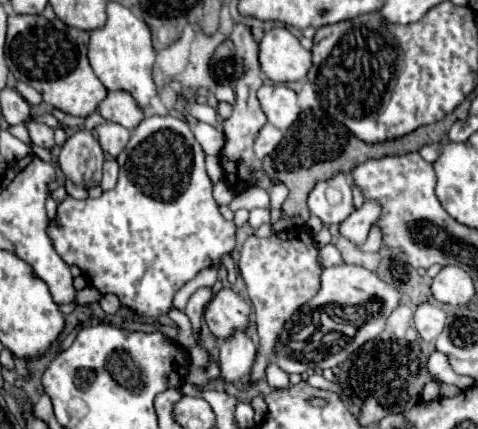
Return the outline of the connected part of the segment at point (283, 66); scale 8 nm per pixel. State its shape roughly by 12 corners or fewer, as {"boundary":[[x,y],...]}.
{"boundary":[[284,26],[260,40],[272,82],[302,80],[310,52]]}

